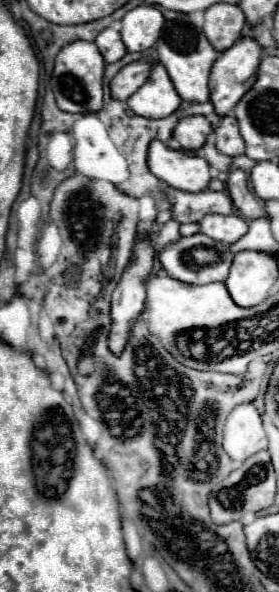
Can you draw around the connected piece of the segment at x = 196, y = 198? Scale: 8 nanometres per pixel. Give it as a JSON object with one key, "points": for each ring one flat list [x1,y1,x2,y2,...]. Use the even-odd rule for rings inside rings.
{"points":[[167,188,167,192,173,192,173,218,181,224,201,222,207,214,233,214,233,200,227,192,203,190,189,194,173,188]]}

